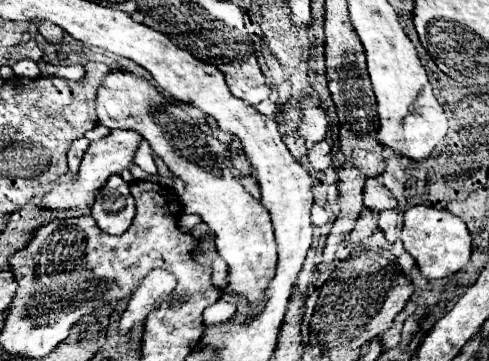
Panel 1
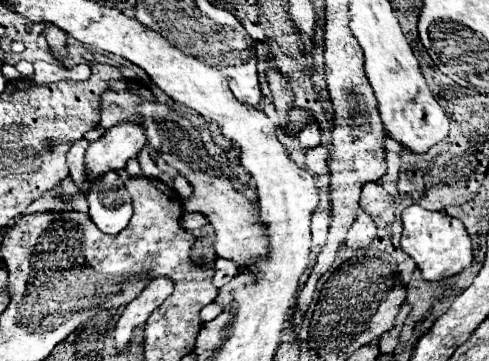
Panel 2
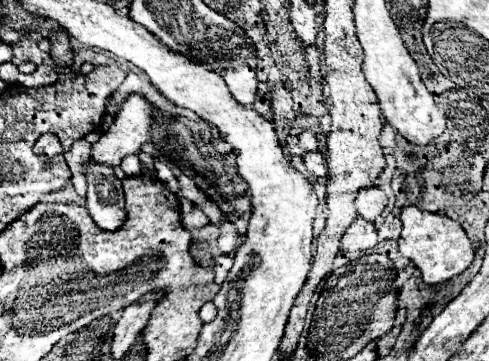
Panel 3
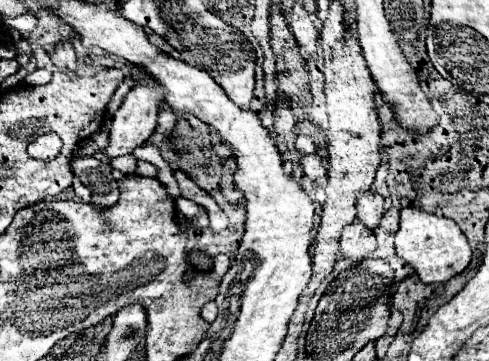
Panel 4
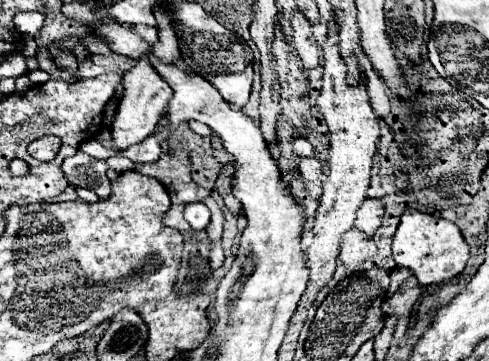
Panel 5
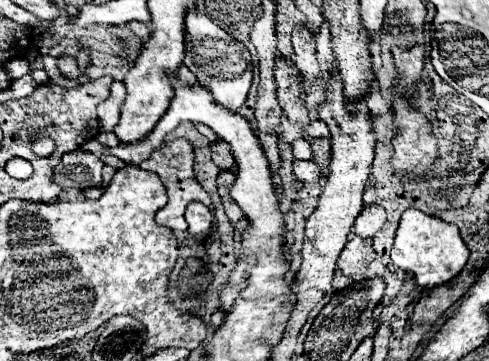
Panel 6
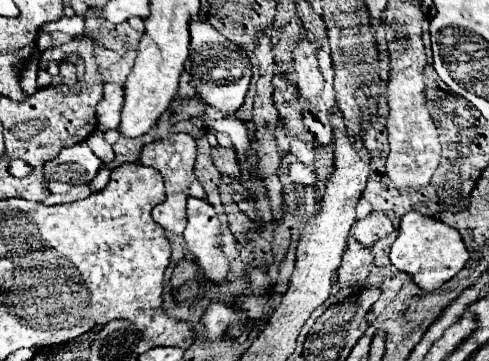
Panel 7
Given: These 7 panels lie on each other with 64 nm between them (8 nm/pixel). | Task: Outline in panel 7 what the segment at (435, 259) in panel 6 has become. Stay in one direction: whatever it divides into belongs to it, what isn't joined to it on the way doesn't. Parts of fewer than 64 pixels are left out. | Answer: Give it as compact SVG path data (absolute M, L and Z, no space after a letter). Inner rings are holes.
M408 212L402 216L400 220L400 230L398 230L398 238L392 244L390 250L390 260L392 264L410 274L412 280L422 288L422 290L436 290L440 288L444 282L448 282L454 274L458 274L458 270L466 264L466 260L470 258L460 234L446 226L440 220L434 220L430 216L424 216L420 212Z

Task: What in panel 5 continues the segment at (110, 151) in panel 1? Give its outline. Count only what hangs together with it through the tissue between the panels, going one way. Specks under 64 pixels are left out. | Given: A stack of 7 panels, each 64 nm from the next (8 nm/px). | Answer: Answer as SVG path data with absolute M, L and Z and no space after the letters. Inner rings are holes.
M142 56L136 62L136 66L124 74L124 88L126 88L124 98L118 102L116 120L110 128L114 138L114 150L124 150L132 144L142 142L146 136L150 136L156 130L158 120L166 112L168 100L172 98L172 88L168 88L164 78L156 72L156 68L152 68L152 62L148 60L148 56Z

